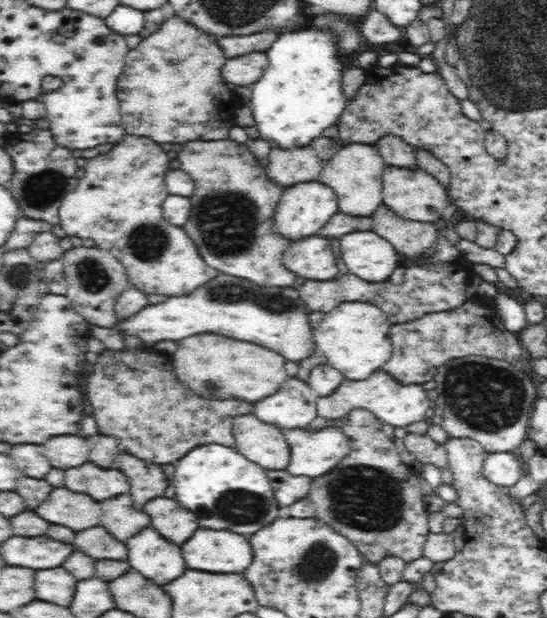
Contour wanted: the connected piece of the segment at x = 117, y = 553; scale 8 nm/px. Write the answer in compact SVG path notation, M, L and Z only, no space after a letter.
M91 528L85 532L77 532L75 546L81 552L87 552L95 560L111 558L111 560L127 560L125 544L115 540L105 528Z

